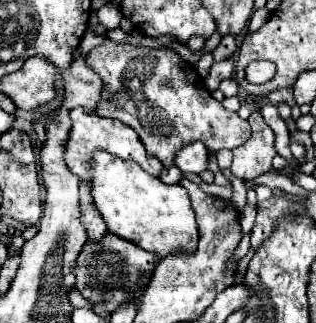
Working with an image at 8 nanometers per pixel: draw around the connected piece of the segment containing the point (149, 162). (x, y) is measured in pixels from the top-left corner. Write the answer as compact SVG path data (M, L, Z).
M83 108L71 110L69 116L73 120L73 128L71 128L71 134L69 134L69 140L67 140L65 160L67 160L69 170L73 174L77 174L81 180L91 180L91 168L89 166L91 166L91 158L93 158L95 150L105 150L105 152L111 152L113 156L119 156L119 158L125 158L125 160L133 160L139 166L143 166L143 170L147 170L151 176L159 176L163 172L165 166L155 156L147 154L143 142L139 142L139 136L135 134L133 128L121 124L119 120L101 118L95 112L87 114Z

